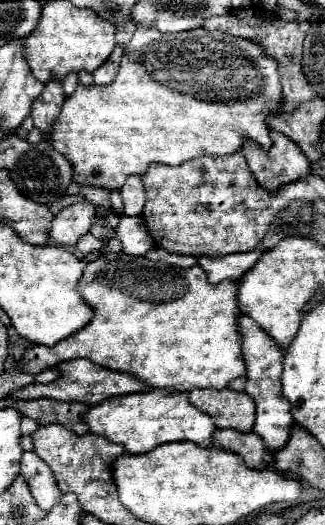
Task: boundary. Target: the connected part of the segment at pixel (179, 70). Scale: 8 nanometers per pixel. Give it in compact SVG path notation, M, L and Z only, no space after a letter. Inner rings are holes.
M137 27L125 47L115 81L109 85L79 83L75 93L65 99L51 129L47 133L33 129L27 141L45 141L59 151L71 163L77 183L121 189L129 175L143 175L153 161L181 165L205 153L227 155L239 151L245 137L269 149L271 139L265 117L279 111L279 101L281 85L275 59L267 57L253 41L201 27L183 33L159 33L155 27Z

